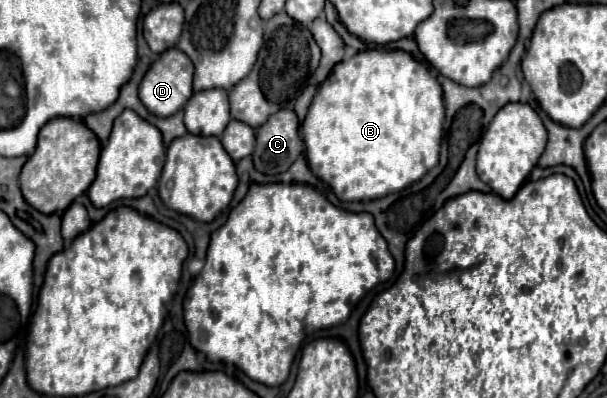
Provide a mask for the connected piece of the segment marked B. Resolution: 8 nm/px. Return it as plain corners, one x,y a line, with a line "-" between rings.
368,49
368,51
356,53
348,61
342,61
342,63
338,63
338,67
334,67
334,71
328,75
328,79
318,87
304,121
306,121
306,131
302,125
302,133
304,133
304,145
306,145
306,159
308,159
308,165
314,171
314,175
318,175
322,181
326,181
334,189
334,193
340,201
378,199
378,197
384,197
388,193
402,191
404,187
422,179
432,167
438,165
438,153
440,153
440,141
442,141
442,123
444,123
442,87
440,87
438,79
430,73
430,69
424,63
416,61
408,51
402,51
402,49
392,49
392,51

